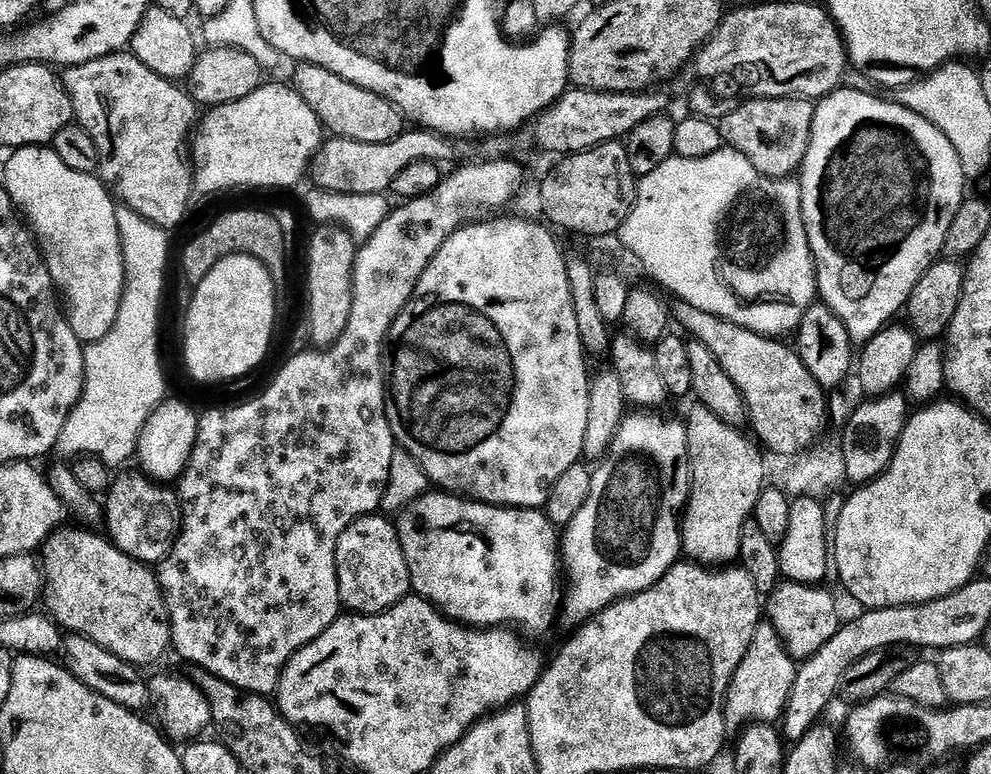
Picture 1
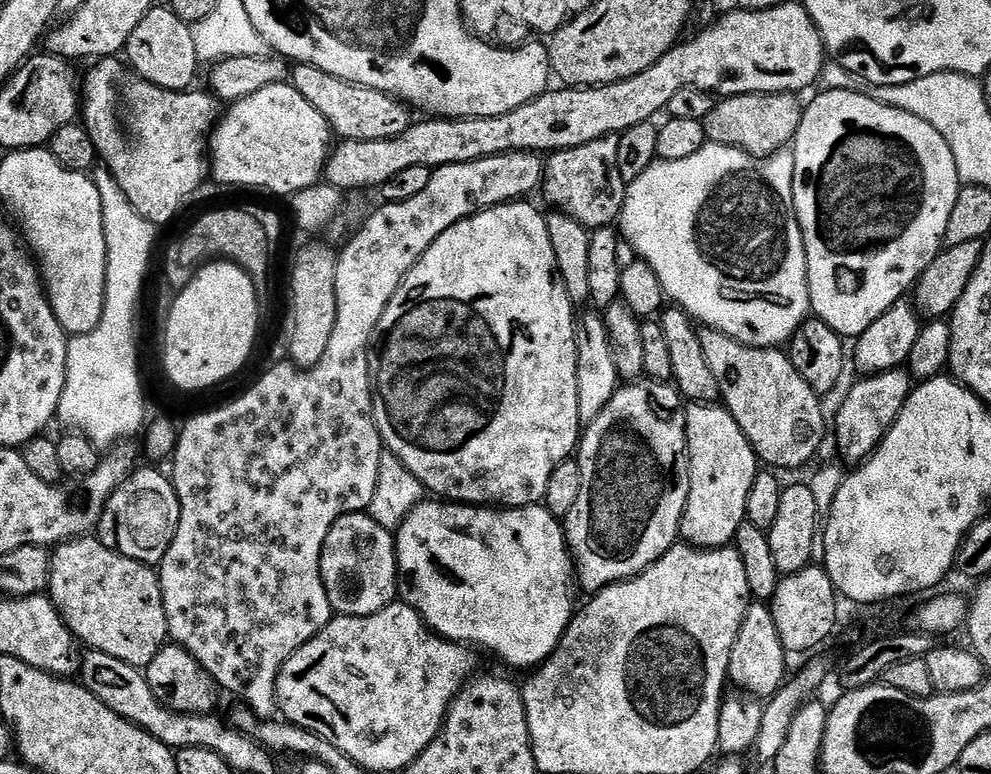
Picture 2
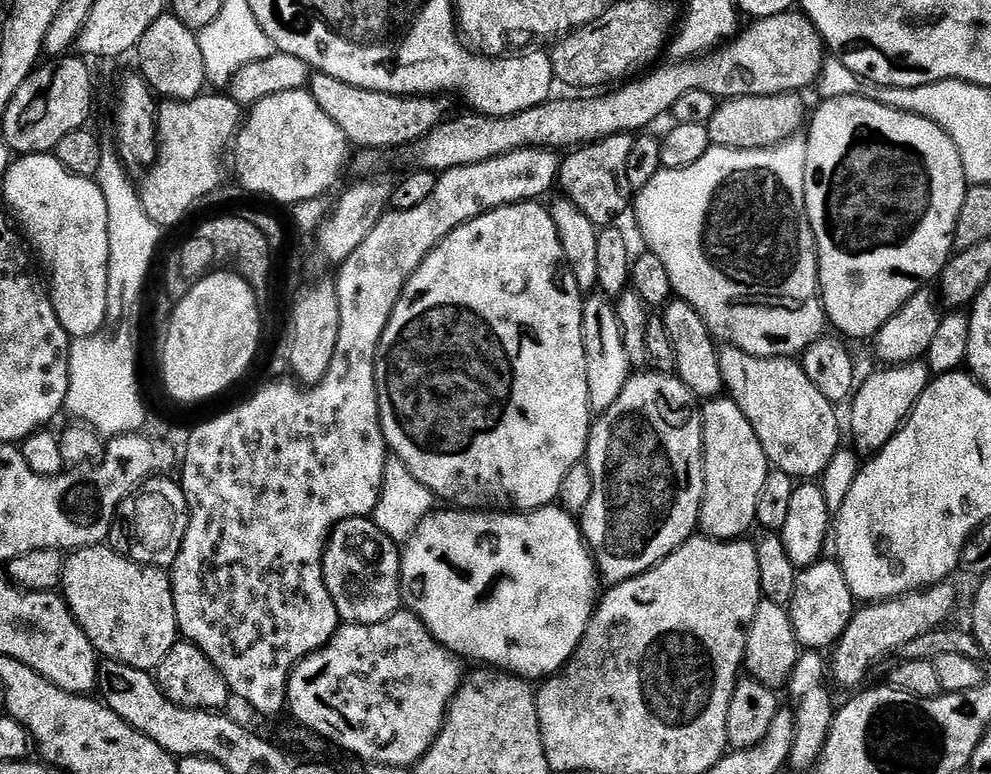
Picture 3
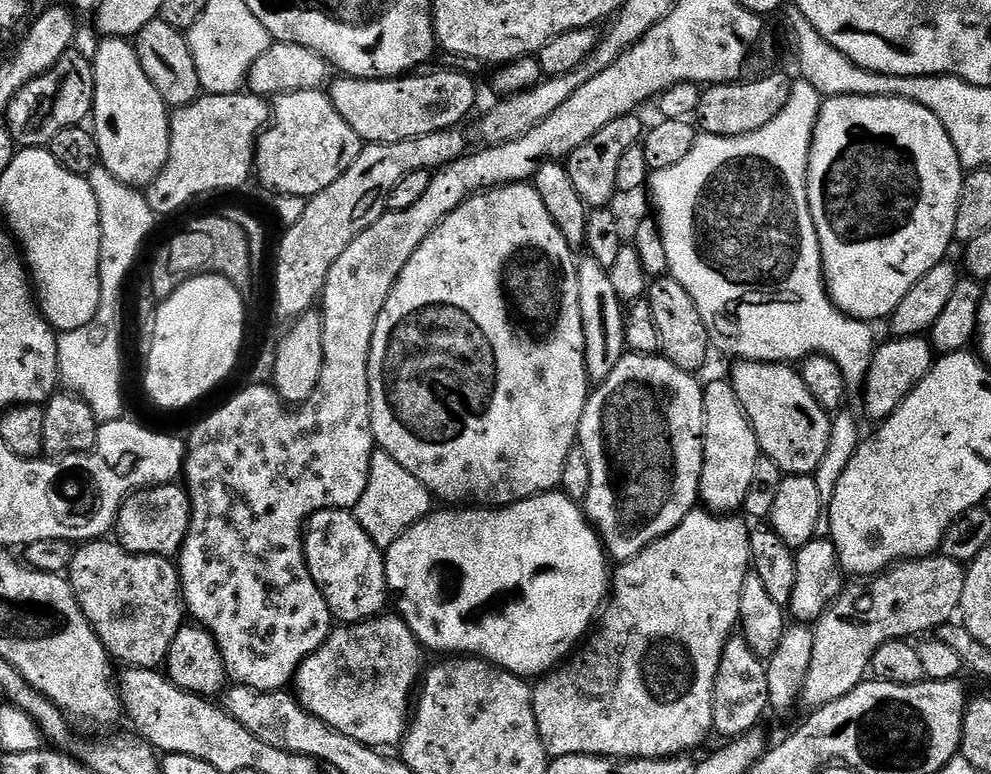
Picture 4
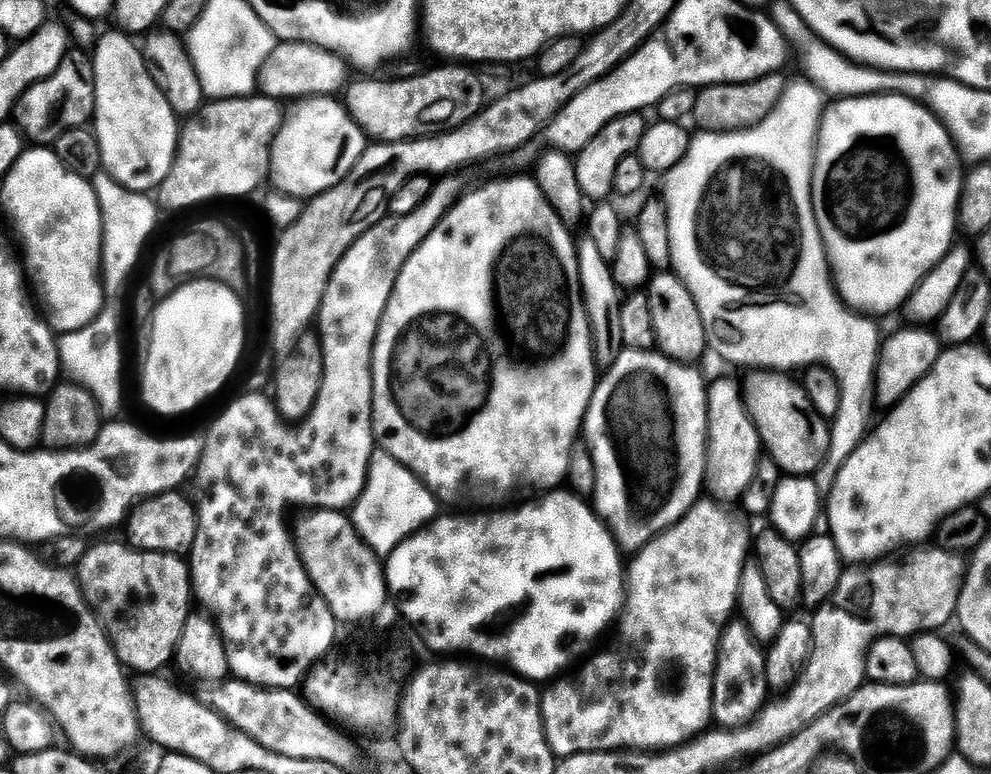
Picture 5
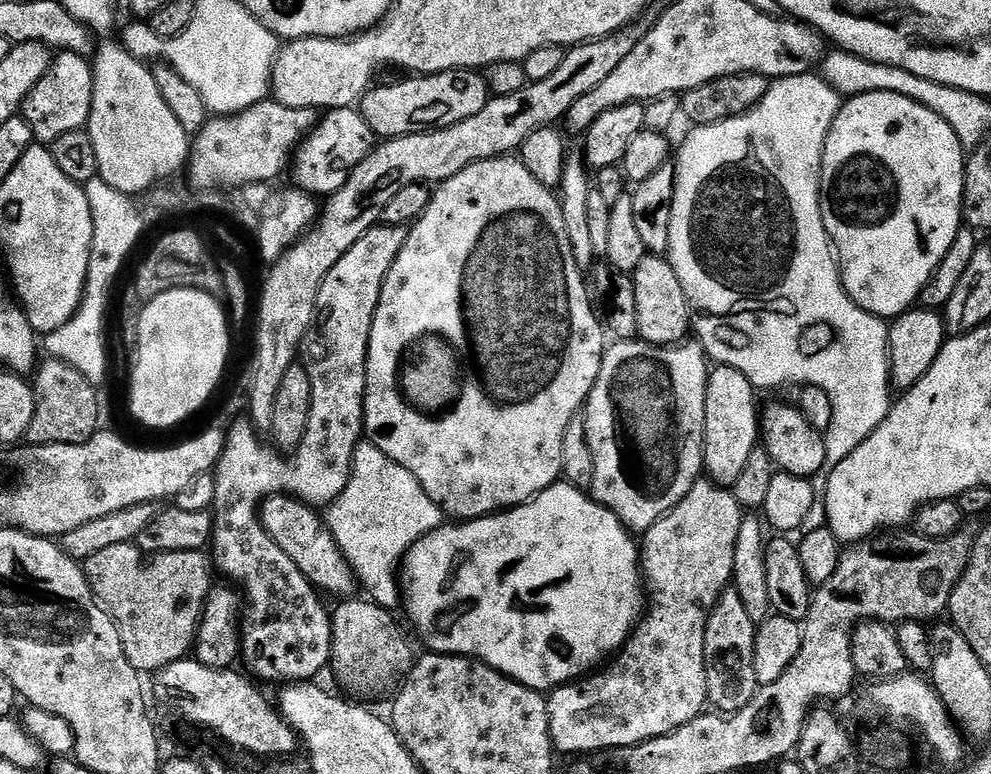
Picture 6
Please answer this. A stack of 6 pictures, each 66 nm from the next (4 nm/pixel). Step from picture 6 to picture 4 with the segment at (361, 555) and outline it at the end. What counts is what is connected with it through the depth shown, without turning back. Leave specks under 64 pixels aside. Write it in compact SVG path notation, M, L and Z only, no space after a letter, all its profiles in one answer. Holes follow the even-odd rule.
M383 450L372 455L372 472L368 475L368 488L364 497L354 509L354 515L368 535L381 546L391 545L392 541L429 515L434 497L423 484L409 474L393 456Z

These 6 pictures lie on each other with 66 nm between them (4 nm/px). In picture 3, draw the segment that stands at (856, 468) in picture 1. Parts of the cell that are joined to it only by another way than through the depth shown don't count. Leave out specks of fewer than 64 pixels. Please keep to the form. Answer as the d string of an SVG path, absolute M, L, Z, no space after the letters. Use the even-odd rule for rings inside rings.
M911 359L904 363L889 363L880 366L877 372L859 381L850 397L852 409L848 412L848 424L852 427L855 447L861 453L875 454L904 423L913 403L923 394L930 383L930 369L923 359Z

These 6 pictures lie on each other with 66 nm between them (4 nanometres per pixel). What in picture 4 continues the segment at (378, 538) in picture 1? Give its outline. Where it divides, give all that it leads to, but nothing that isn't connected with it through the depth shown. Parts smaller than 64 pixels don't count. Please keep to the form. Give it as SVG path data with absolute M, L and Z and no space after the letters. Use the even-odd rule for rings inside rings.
M329 510L326 512L316 512L307 525L304 537L304 559L307 563L310 574L314 578L314 582L322 590L322 594L326 598L328 608L332 611L333 617L340 622L367 622L373 618L379 617L385 611L384 603L389 603L390 593L388 591L388 565L386 563L385 553L382 551L381 545L377 544L371 536L368 535L367 530L360 525L360 521L356 519L355 515L348 510Z

